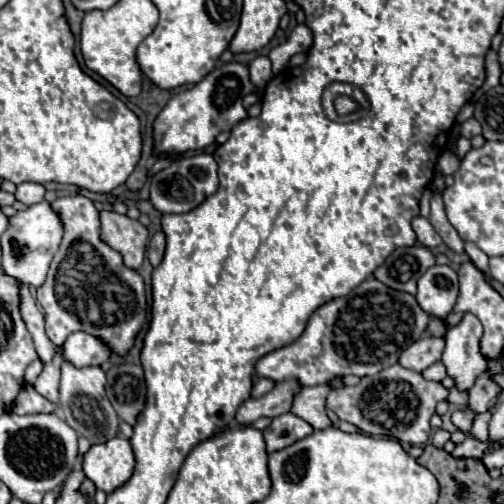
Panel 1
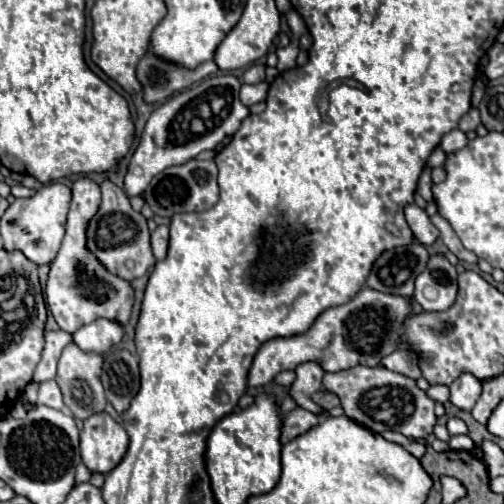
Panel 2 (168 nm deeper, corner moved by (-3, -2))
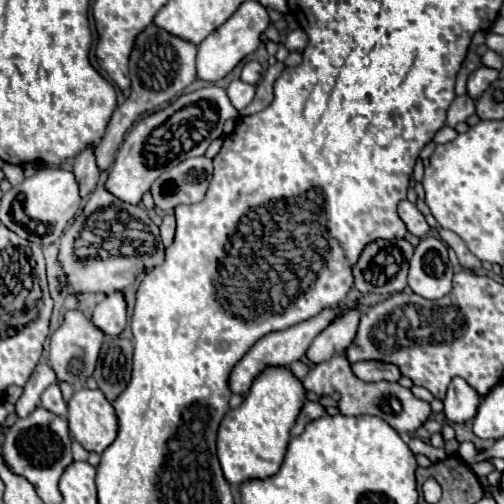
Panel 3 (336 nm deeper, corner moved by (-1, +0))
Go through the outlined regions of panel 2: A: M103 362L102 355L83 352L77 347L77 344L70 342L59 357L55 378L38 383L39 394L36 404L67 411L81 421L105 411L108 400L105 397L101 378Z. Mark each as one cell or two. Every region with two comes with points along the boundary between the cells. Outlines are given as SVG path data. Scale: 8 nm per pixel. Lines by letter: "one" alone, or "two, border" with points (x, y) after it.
A: two, border (54, 379), (61, 395), (67, 410)

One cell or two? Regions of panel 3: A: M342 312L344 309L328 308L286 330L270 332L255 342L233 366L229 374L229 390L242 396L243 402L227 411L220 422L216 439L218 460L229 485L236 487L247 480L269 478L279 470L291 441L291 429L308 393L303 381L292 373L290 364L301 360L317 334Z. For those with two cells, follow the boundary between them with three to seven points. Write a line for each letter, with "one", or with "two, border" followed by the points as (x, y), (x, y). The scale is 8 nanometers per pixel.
A: two, border (289, 366), (267, 365), (254, 378), (243, 397)

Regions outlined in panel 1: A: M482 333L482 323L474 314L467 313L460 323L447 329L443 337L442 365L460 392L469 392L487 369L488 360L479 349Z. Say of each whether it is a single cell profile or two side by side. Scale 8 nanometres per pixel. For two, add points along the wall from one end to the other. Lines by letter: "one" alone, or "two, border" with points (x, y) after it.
A: one

